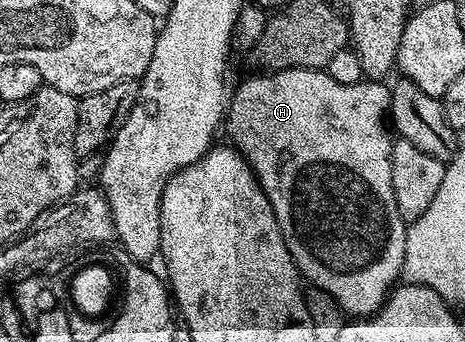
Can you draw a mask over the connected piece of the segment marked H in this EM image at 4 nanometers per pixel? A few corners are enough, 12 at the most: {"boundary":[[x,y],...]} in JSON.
{"boundary":[[257,72],[228,99],[308,285],[401,278],[390,87]]}

